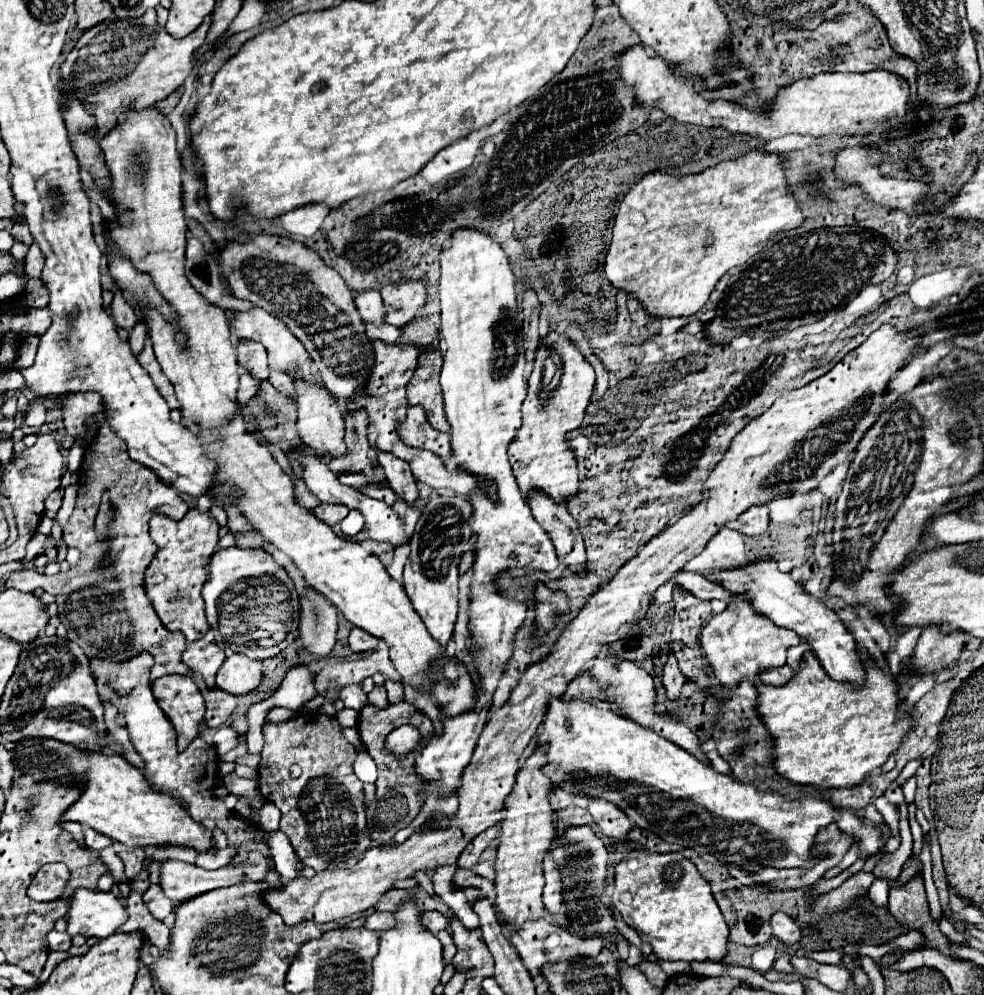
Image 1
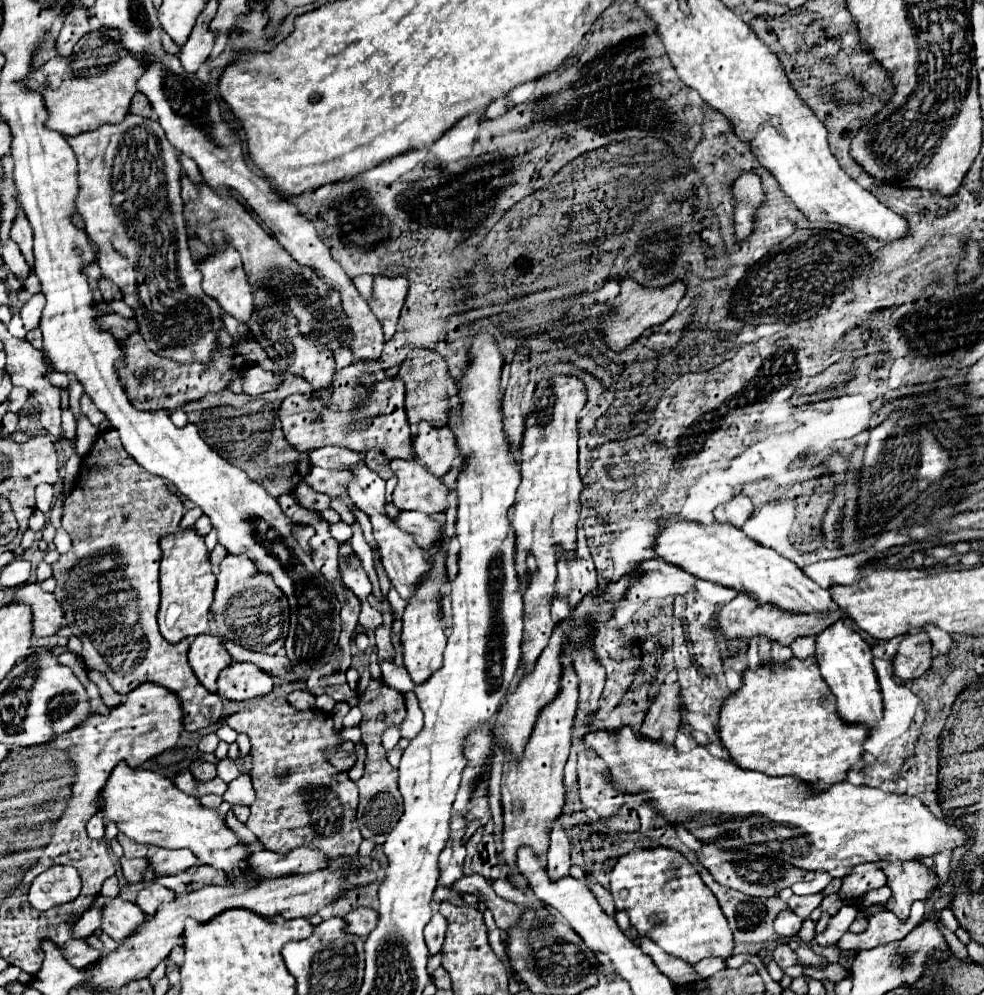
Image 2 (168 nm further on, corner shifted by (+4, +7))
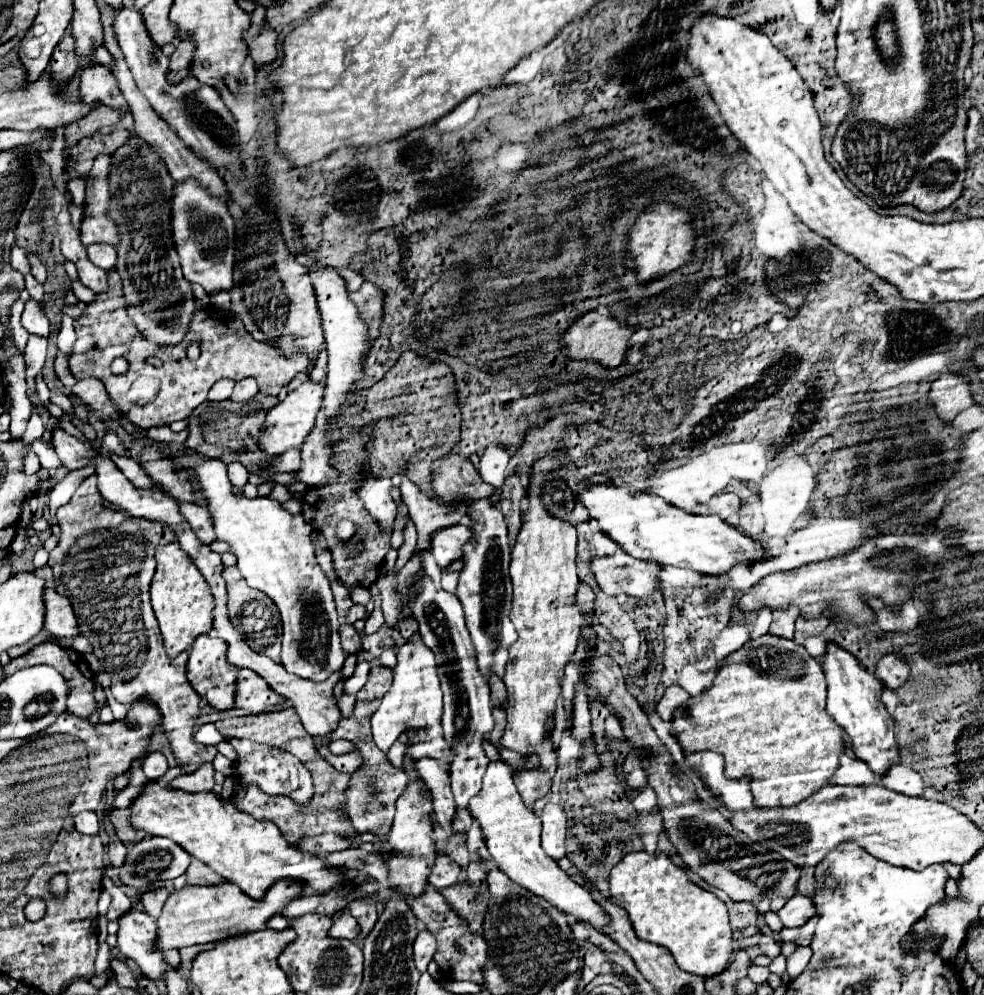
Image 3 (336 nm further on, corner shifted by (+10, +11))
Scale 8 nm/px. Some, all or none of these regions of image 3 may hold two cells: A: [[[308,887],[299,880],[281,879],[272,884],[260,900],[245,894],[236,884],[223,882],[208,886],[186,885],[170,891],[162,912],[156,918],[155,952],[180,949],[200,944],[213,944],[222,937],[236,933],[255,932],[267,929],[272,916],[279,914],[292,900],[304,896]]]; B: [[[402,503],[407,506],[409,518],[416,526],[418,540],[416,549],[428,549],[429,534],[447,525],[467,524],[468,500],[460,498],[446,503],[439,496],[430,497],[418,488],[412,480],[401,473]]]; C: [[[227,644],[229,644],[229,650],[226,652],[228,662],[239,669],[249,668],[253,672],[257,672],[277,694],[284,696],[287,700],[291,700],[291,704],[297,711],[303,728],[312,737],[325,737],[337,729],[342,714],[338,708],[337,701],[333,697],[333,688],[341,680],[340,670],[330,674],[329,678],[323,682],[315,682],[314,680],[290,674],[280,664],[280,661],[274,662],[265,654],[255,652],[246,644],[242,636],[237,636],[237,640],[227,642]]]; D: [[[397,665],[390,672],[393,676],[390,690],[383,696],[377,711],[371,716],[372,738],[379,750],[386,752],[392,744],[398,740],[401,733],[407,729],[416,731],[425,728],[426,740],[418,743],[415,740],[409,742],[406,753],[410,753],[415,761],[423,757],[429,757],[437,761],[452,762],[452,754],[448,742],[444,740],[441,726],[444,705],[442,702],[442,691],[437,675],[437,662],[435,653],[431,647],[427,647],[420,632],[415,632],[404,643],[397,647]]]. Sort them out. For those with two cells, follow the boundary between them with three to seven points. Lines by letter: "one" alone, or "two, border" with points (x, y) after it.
A: one
B: one
C: one
D: one

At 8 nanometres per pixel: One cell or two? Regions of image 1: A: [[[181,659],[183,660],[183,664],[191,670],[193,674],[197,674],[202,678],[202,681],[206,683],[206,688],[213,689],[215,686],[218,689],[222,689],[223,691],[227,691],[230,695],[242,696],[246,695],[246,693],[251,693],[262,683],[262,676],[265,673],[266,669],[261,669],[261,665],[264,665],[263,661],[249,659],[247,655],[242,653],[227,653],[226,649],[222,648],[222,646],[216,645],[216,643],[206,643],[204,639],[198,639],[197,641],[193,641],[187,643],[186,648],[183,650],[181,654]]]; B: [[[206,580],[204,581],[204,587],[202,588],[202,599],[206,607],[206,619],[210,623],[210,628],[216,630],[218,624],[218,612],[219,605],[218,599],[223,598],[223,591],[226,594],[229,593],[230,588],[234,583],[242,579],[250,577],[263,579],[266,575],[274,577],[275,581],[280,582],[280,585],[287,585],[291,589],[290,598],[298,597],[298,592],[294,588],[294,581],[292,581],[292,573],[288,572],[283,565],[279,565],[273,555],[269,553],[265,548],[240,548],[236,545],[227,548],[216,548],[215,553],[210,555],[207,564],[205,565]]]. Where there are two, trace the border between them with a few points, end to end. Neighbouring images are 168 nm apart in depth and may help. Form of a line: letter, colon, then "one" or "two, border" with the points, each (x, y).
A: two, border (227, 653), (215, 674), (216, 685)
B: one

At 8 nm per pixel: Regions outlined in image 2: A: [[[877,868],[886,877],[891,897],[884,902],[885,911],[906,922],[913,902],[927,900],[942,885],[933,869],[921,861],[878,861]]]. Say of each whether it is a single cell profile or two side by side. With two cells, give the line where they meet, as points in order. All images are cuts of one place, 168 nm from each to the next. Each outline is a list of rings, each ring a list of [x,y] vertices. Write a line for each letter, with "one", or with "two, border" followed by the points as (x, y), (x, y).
A: one

